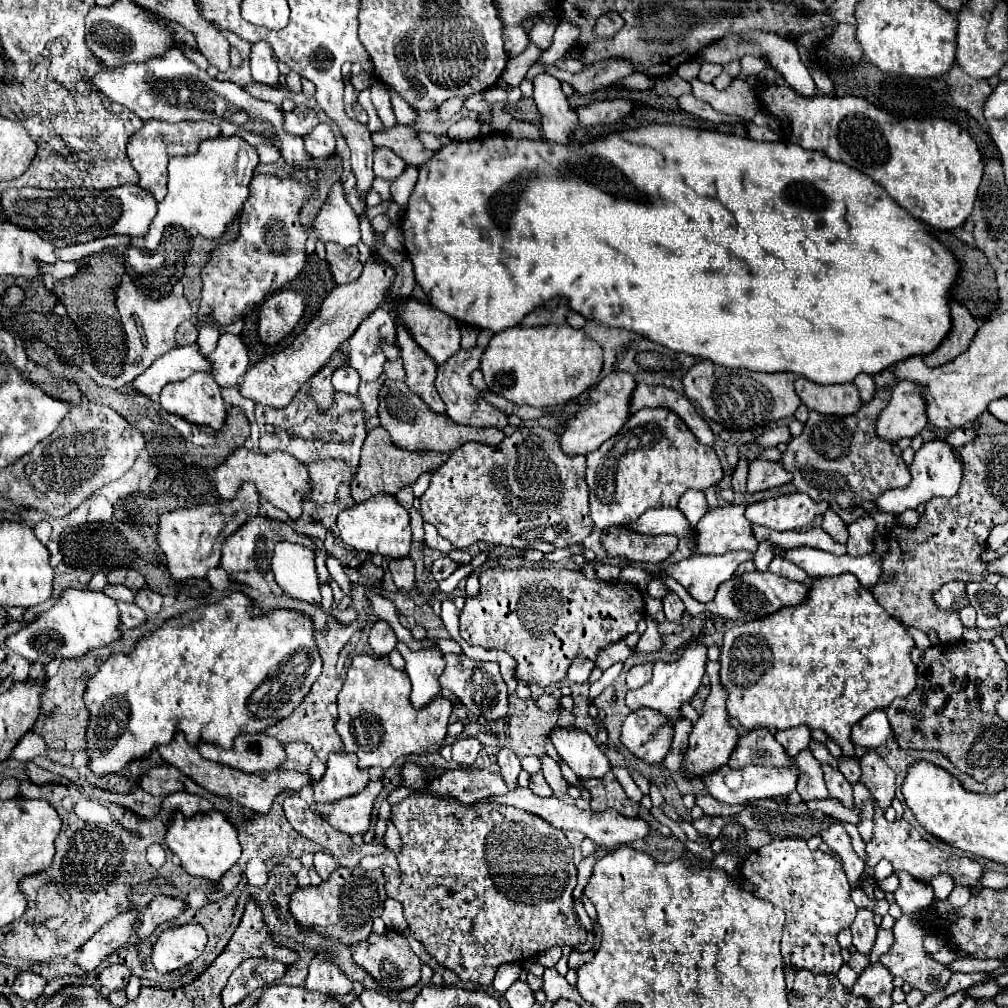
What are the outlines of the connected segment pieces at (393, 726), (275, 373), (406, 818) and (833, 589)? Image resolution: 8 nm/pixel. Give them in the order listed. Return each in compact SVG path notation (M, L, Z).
M372 655L354 657L338 695L336 731L344 743L344 751L358 757L360 769L386 771L398 757L412 753L424 755L442 747L452 703L446 697L440 697L428 703L424 711L412 711L408 695L410 683L404 671L394 669L386 659L376 659Z
M370 257L364 263L362 275L348 283L348 285L338 285L322 303L318 317L296 337L296 341L282 349L276 355L270 355L268 359L252 365L242 383L240 383L240 395L252 399L254 403L262 403L268 407L286 407L292 397L298 393L298 389L308 383L308 379L322 369L322 365L328 363L332 353L346 343L352 333L358 329L358 325L384 301L386 291L396 279L396 269L390 267L386 261L378 261L376 257Z
M410 795L392 807L390 821L402 837L398 871L384 869L386 893L404 907L410 935L424 945L438 965L450 969L462 983L490 985L498 965L526 959L550 949L586 941L586 929L578 923L572 891L576 867L566 835L548 821L496 803L476 807L446 801L432 795Z
M838 575L838 577L824 577L824 579L814 579L812 589L808 593L808 599L802 605L796 607L784 607L768 617L762 619L754 619L748 621L744 625L736 625L730 627L724 633L724 641L720 647L720 683L722 687L728 691L728 699L726 699L726 711L728 717L734 717L740 721L740 725L748 731L756 729L756 727L768 727L768 729L778 729L784 731L788 727L798 727L798 725L808 725L812 729L822 729L834 743L838 743L844 751L844 755L848 757L856 757L852 743L848 743L848 731L852 729L852 725L856 725L860 719L864 719L864 715L876 711L876 709L886 709L896 697L904 697L908 695L914 687L916 687L916 665L910 659L910 651L914 649L914 639L908 635L906 627L900 625L900 621L892 619L884 607L880 607L874 599L874 595L870 593L870 589L860 587L860 583L856 583L854 575Z

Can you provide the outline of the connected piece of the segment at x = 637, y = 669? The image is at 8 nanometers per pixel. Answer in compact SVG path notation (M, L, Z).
M640 663L640 665L634 665L628 675L626 675L626 685L630 689L638 689L642 685L646 685L648 681L652 679L652 663Z

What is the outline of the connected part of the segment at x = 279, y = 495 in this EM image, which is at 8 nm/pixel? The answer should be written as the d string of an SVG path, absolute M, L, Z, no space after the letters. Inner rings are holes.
M240 447L240 451L234 451L214 471L214 481L216 481L216 491L226 501L232 501L236 497L236 493L240 491L240 487L246 481L250 481L250 483L254 483L258 487L262 499L266 499L274 507L286 511L290 515L290 519L298 519L302 515L302 501L306 499L306 495L312 489L308 469L306 469L304 463L296 461L296 457L292 457L288 453L280 453L280 451L276 451L272 455L264 455L264 453L250 451L246 447Z

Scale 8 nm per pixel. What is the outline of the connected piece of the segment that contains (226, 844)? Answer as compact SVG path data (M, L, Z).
M208 811L184 819L184 815L172 815L170 827L166 833L166 845L182 861L182 867L194 875L208 881L218 881L240 857L240 843L236 827L218 811Z

